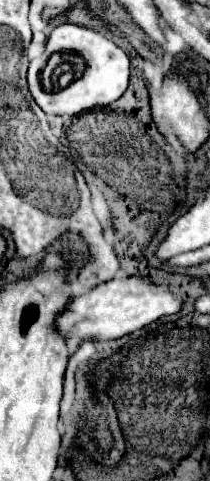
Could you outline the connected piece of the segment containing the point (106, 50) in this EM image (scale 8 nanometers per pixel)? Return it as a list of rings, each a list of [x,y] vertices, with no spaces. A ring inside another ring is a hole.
[[[65,21],[53,29],[41,59],[29,65],[29,91],[45,113],[79,115],[81,111],[117,101],[129,83],[129,57],[101,31]]]

